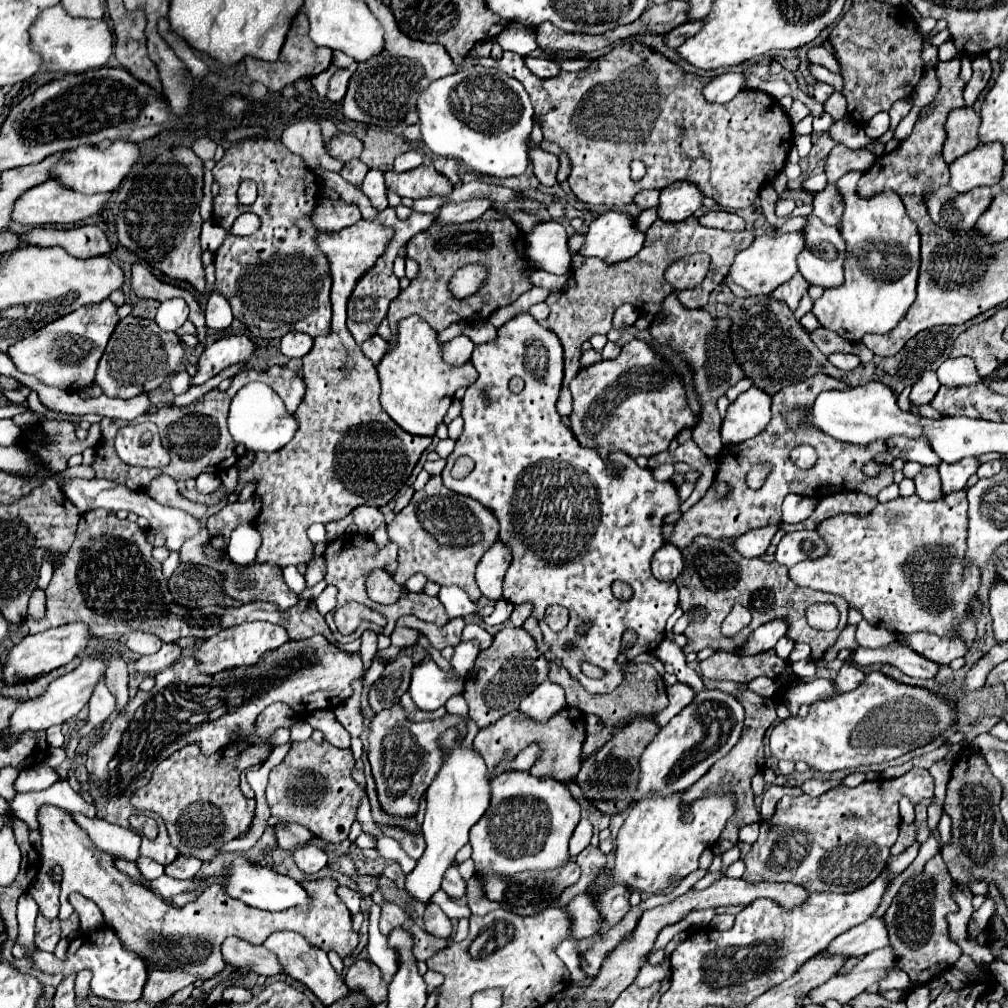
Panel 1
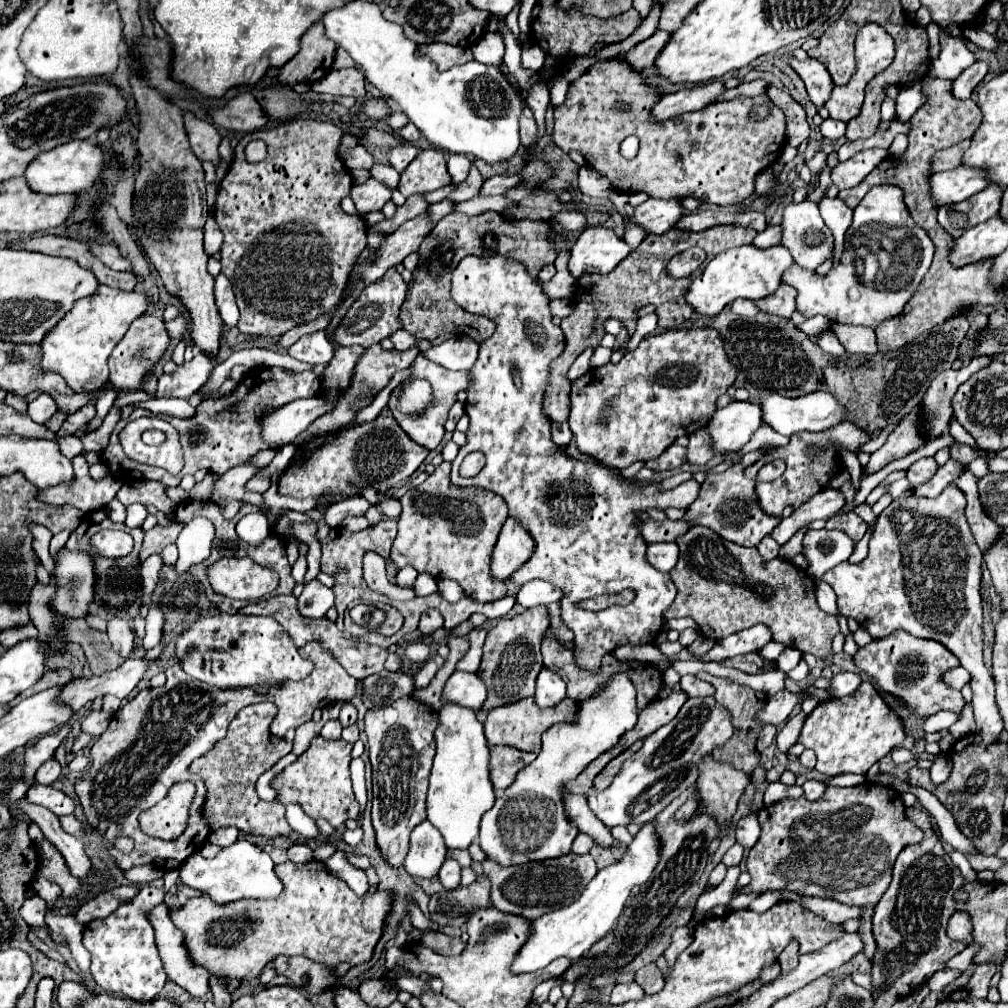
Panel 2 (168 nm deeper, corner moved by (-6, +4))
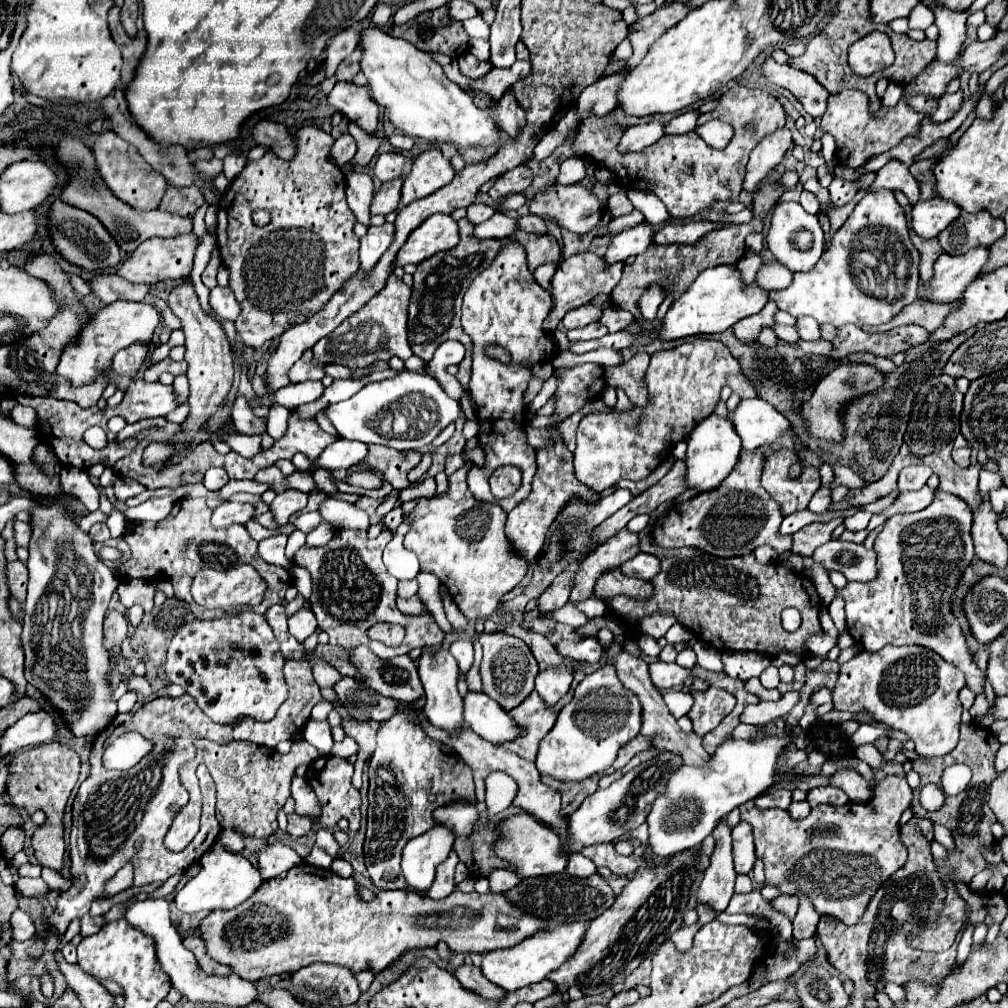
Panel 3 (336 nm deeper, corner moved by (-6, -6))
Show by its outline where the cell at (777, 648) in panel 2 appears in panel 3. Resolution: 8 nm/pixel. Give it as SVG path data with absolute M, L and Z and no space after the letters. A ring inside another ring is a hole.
M723 652L725 672L735 680L747 680L751 676L761 676L761 672L771 666L771 658L759 652Z

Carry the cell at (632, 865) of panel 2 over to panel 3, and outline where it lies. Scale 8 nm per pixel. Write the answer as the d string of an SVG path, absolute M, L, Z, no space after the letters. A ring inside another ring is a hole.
M591 920L587 922L571 922L571 924L555 924L541 928L539 932L531 934L527 940L519 942L513 948L503 948L503 950L493 950L483 958L481 970L483 974L503 990L511 992L517 988L523 988L533 982L541 982L547 974L559 970L581 946L587 930L589 930Z

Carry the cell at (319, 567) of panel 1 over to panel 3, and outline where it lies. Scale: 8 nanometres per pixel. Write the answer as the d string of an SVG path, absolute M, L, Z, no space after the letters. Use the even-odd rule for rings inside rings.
M309 606L299 608L291 618L289 618L289 632L303 642L305 638L309 638L313 632L317 630L317 618L315 612Z

